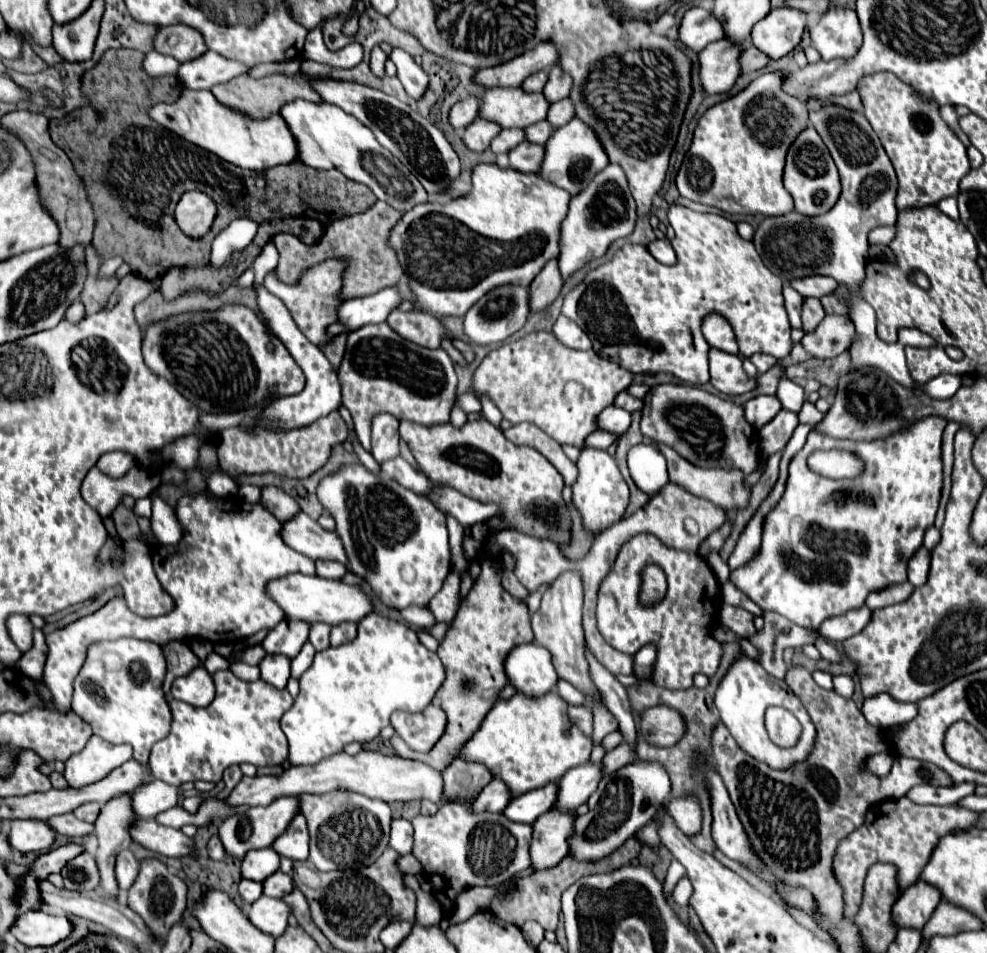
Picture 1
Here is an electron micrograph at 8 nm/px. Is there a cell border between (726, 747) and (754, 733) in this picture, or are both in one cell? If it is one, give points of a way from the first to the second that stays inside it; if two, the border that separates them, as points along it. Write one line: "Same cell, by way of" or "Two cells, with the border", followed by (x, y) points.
Two cells, with the border (720, 722), (725, 724), (725, 727), (731, 732), (731, 735), (739, 744), (739, 747), (743, 748), (743, 751), (773, 768)

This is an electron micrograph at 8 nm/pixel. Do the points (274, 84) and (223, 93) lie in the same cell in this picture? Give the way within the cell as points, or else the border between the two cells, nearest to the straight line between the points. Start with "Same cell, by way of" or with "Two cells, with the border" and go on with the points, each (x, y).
Same cell, by way of (237, 102)

